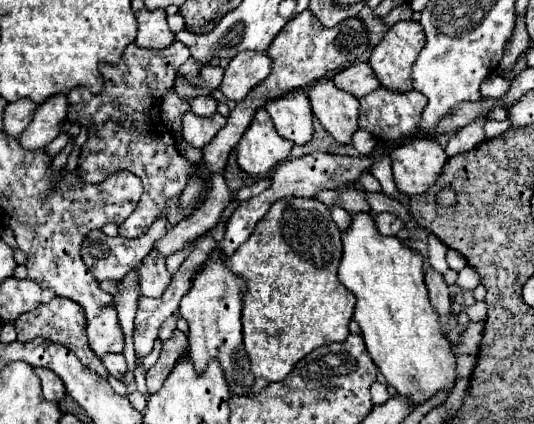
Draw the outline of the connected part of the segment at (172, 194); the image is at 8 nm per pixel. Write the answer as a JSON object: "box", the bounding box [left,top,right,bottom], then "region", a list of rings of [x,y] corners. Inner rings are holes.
{"box":[68,42,196,238],"region":[[[174,42],[162,50],[148,50],[130,44],[118,64],[100,64],[100,72],[104,78],[100,94],[92,94],[86,86],[76,86],[68,92],[68,120],[74,120],[82,126],[96,124],[98,128],[96,134],[88,134],[88,142],[82,146],[82,154],[78,160],[82,180],[96,184],[116,170],[128,170],[142,180],[144,196],[140,198],[138,208],[122,222],[118,230],[118,234],[124,238],[142,236],[156,220],[156,216],[166,208],[170,224],[178,224],[190,214],[180,210],[178,198],[186,186],[188,176],[196,172],[196,166],[178,154],[172,132],[160,130],[160,114],[154,112],[164,90],[174,86],[180,64],[184,64],[184,60],[188,58],[190,50],[180,42]]]}

